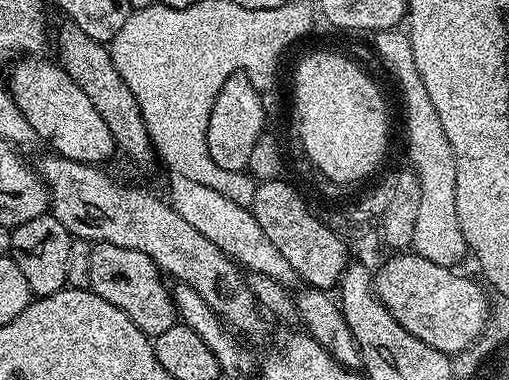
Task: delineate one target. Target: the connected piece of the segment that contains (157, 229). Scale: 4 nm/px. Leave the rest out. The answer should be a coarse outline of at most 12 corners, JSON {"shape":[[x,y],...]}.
{"shape":[[48,152],[73,238],[146,252],[239,335],[269,319],[241,267],[161,195]]}

